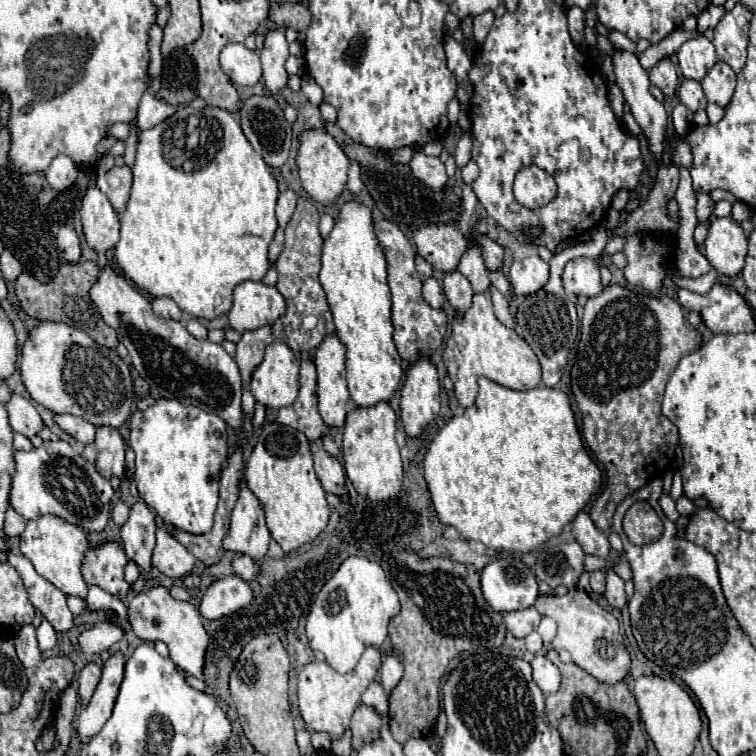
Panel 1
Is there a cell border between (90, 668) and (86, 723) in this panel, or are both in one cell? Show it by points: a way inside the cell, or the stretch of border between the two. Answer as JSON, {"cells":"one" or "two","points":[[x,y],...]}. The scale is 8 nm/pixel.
{"cells":"two","points":[[81,707],[89,704],[101,680],[101,663]]}

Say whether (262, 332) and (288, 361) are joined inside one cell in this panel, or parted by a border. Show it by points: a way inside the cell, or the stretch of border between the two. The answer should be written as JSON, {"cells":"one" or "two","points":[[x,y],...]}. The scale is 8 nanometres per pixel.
{"cells":"two","points":[[248,389],[251,384],[252,374],[263,362],[267,345],[274,340]]}

